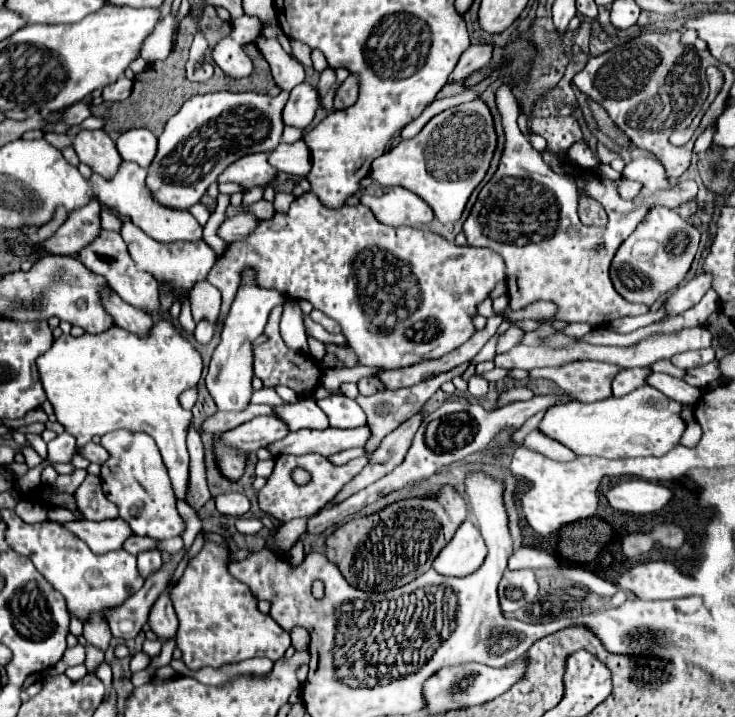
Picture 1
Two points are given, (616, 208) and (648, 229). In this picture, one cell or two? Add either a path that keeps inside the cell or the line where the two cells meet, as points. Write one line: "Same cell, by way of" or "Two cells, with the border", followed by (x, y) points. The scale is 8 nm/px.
Two cells, with the border (615, 255), (623, 241), (626, 241), (627, 237), (630, 237), (639, 226), (639, 223), (645, 219), (652, 206), (660, 205), (676, 210)

